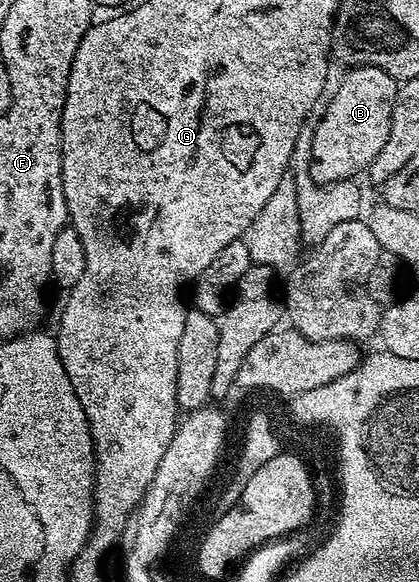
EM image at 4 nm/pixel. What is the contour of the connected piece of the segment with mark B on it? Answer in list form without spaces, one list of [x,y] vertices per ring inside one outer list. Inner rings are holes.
[[[365,66],[353,68],[345,74],[345,80],[338,87],[337,94],[326,101],[323,117],[314,121],[312,134],[312,157],[309,158],[309,174],[313,182],[319,185],[339,183],[342,180],[356,179],[357,174],[366,173],[367,167],[377,158],[381,146],[389,138],[389,122],[393,122],[393,102],[399,93],[399,84],[385,70]]]

